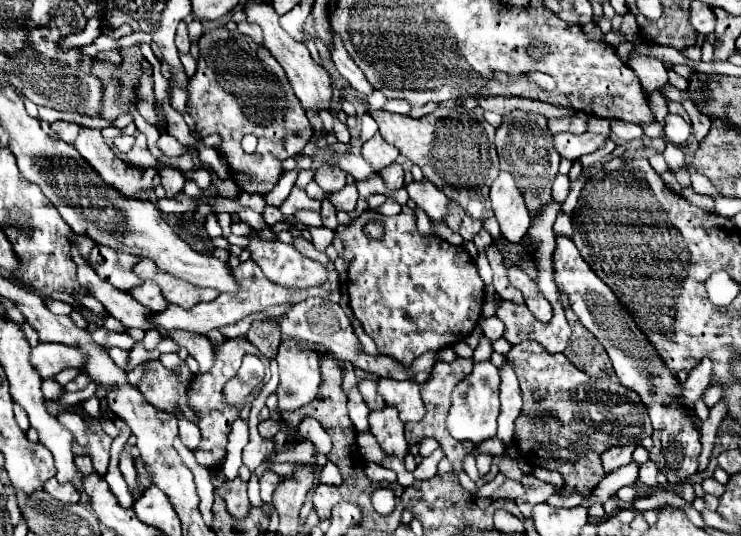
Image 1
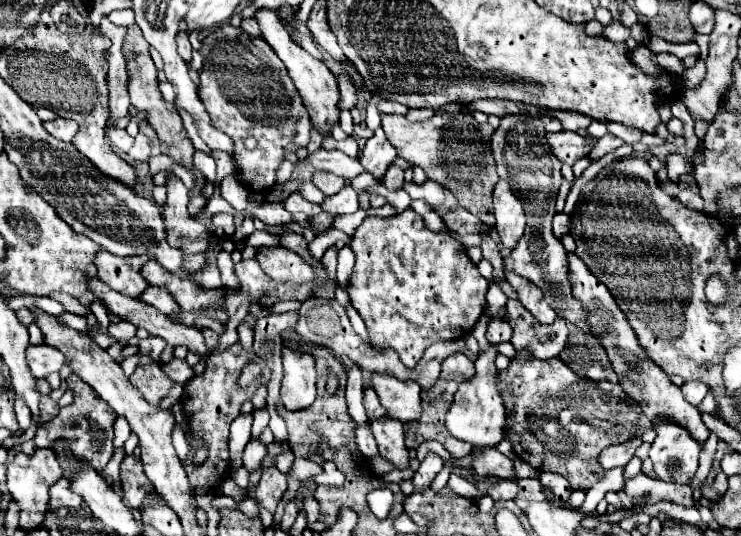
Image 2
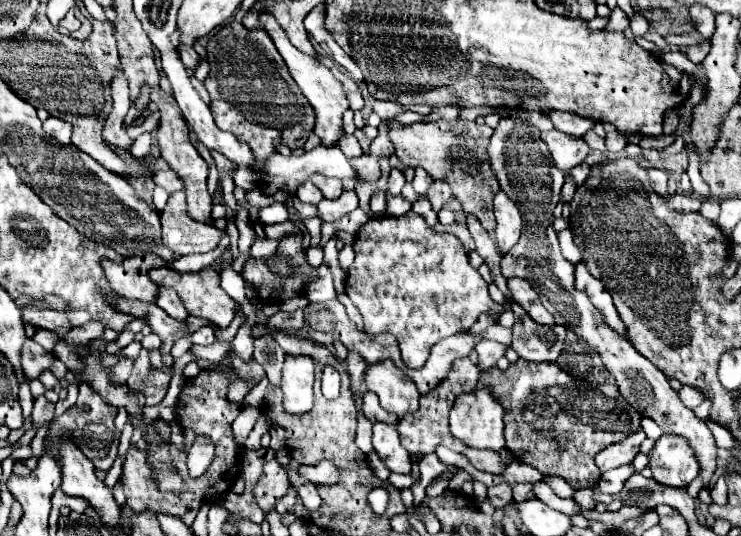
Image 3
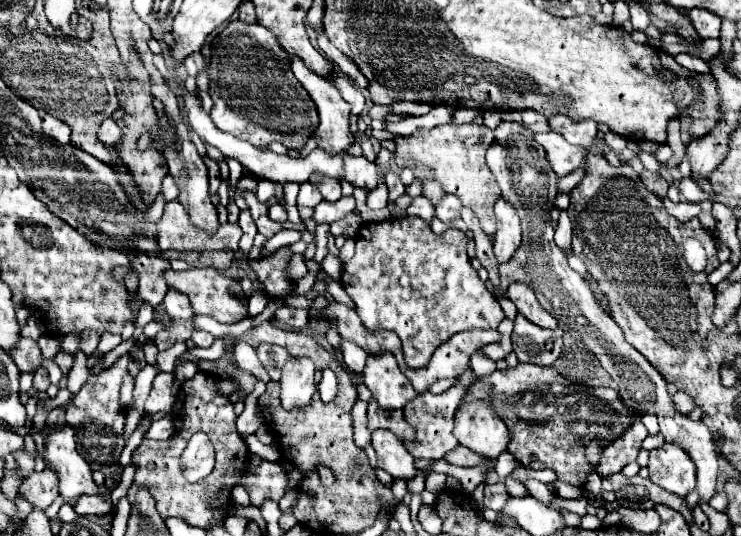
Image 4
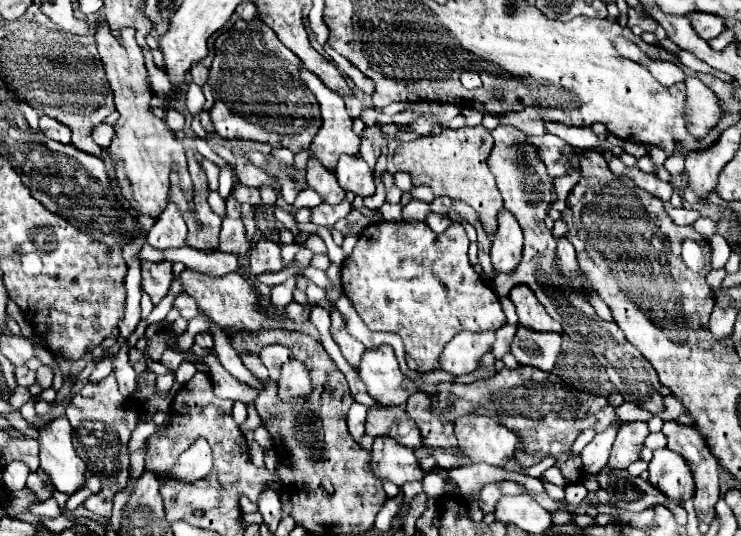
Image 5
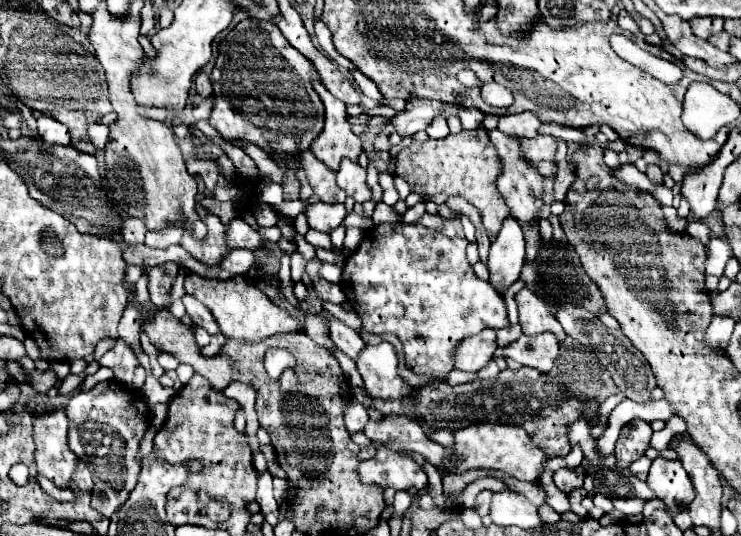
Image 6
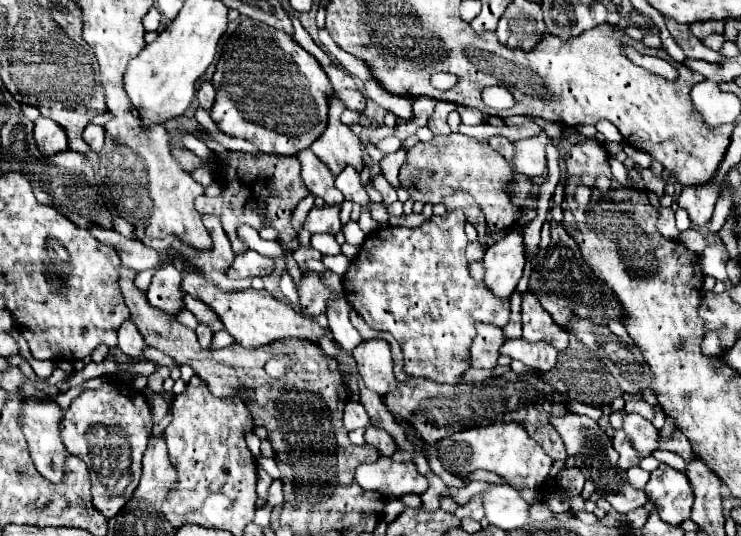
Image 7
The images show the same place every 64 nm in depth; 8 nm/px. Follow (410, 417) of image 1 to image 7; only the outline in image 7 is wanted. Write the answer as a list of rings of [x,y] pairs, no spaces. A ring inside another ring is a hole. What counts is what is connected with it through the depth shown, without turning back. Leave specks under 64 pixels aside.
[[[364,340],[352,356],[356,358],[358,372],[362,374],[366,388],[378,392],[380,396],[386,396],[398,388],[392,352],[386,340]]]

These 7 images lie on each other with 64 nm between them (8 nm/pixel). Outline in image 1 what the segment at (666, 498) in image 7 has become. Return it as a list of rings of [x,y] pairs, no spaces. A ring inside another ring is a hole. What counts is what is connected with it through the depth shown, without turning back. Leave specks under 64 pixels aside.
[[[556,236],[552,260],[558,290],[568,296],[574,314],[606,348],[620,384],[638,392],[640,400],[648,408],[648,416],[654,428],[652,432],[654,448],[650,450],[650,460],[656,462],[658,470],[664,472],[670,482],[690,478],[698,470],[698,456],[702,444],[700,432],[696,428],[696,416],[688,406],[682,404],[682,382],[676,378],[672,370],[668,370],[666,362],[660,358],[654,344],[650,344],[646,334],[636,326],[632,314],[618,302],[614,292],[584,262],[576,244],[570,238]]]

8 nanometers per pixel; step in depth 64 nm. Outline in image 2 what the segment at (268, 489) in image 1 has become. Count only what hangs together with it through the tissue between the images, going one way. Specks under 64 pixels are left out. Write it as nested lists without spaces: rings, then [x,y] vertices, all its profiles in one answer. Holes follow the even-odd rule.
[[[276,466],[264,468],[261,479],[257,485],[256,496],[262,502],[262,506],[270,512],[276,510],[278,502],[282,500],[282,494],[286,492],[286,474],[282,474]]]

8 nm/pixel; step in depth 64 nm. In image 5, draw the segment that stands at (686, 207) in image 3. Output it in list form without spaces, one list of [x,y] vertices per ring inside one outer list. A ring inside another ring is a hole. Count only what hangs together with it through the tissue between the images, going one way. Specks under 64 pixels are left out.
[[[670,202],[664,204],[664,210],[668,212],[668,216],[678,224],[678,226],[686,226],[692,224],[700,214],[696,210],[686,210],[686,208],[672,208]]]

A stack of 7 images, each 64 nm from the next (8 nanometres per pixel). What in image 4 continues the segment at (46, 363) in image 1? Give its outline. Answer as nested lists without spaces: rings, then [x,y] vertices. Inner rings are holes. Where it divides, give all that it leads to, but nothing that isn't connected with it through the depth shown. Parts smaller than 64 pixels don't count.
[[[22,338],[20,344],[16,344],[16,352],[14,352],[14,362],[20,368],[20,372],[26,374],[34,374],[38,368],[42,368],[42,350],[38,348],[38,344],[30,338]]]

